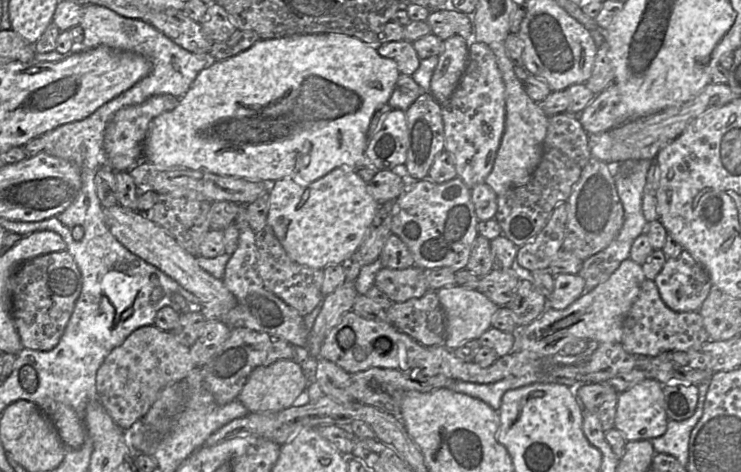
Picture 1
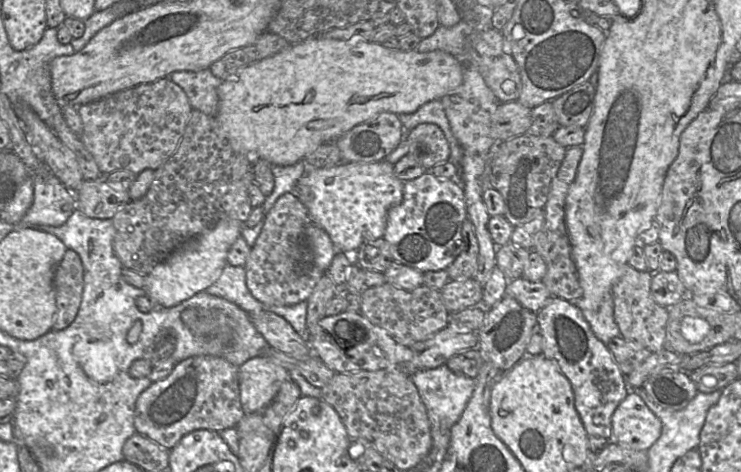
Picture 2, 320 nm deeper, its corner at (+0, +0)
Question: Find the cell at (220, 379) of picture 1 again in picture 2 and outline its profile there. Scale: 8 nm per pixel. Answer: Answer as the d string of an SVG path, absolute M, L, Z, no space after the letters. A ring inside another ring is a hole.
M199 355L178 362L172 373L154 381L136 401L134 426L157 444L172 449L183 436L198 430L234 428L245 412L241 404L239 367L224 358Z

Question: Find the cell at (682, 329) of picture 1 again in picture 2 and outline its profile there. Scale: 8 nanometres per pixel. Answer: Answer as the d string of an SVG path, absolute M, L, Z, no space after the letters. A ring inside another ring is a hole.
M626 265L623 273L612 288L614 319L619 326L621 336L626 340L638 342L652 353L666 347L668 308L655 302L651 294L653 273L638 271Z

